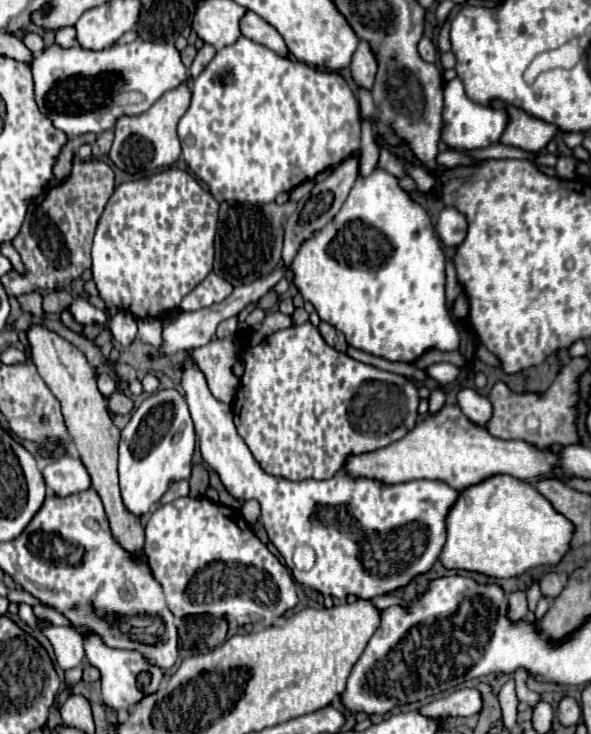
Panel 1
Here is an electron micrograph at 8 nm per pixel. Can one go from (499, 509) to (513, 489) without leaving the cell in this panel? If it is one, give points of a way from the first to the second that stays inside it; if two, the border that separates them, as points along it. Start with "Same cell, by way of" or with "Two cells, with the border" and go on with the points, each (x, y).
Same cell, by way of (500, 508)

